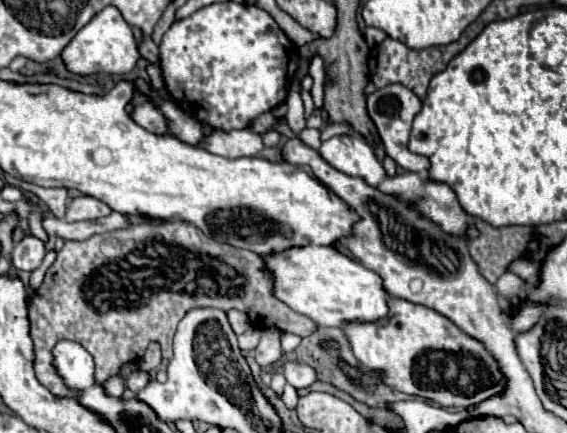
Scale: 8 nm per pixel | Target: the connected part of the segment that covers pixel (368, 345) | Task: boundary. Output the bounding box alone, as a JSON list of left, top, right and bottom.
[343,298,505,410]

